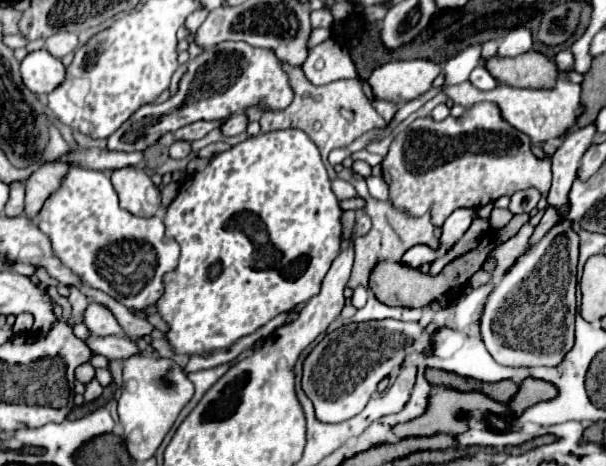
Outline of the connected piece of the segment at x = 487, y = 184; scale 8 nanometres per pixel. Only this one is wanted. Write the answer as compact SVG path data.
M479 102L465 110L461 118L447 116L437 122L431 116L413 120L403 132L399 132L383 160L383 178L389 186L389 200L393 206L411 212L413 216L431 212L431 222L442 227L445 218L457 208L479 208L495 202L501 196L513 196L525 188L537 188L547 194L551 187L551 160L539 160L531 152L531 138L513 128L493 102Z

